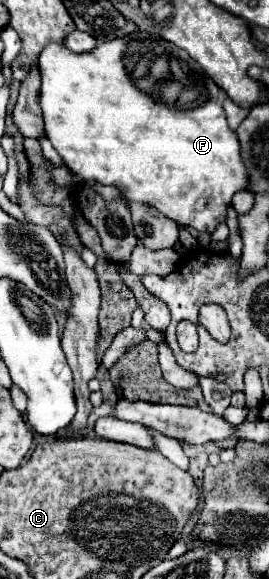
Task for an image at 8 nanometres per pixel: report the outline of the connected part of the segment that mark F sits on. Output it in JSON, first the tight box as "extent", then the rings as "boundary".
{"extent":[40,31,248,233],"boundary":[[[134,31],[122,39],[112,39],[106,43],[98,43],[94,51],[90,53],[72,53],[66,45],[62,43],[52,43],[46,45],[44,51],[40,53],[40,75],[42,75],[42,91],[40,91],[40,107],[44,113],[44,123],[46,123],[46,135],[50,139],[50,143],[54,145],[54,149],[60,153],[60,157],[66,161],[66,165],[72,169],[72,173],[82,175],[86,181],[94,179],[102,185],[112,185],[118,187],[120,193],[128,199],[128,201],[136,201],[136,203],[144,203],[150,205],[154,209],[158,209],[160,213],[164,213],[168,219],[176,221],[182,227],[192,227],[198,233],[214,233],[214,229],[220,223],[226,223],[226,215],[228,215],[228,207],[232,203],[234,193],[238,191],[246,191],[248,189],[248,171],[246,165],[240,159],[240,143],[236,133],[228,127],[226,123],[226,115],[222,105],[218,103],[218,85],[204,73],[204,69],[182,49],[176,49],[176,45],[166,43],[164,39],[146,33],[146,31]]]}

